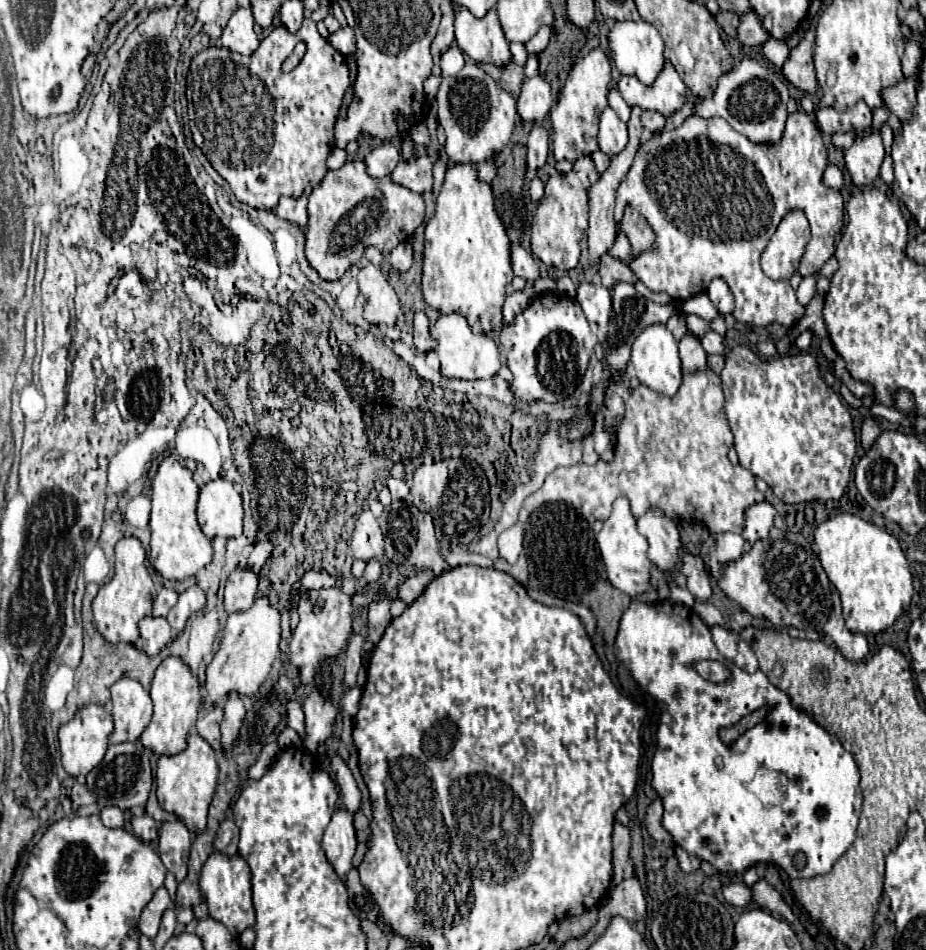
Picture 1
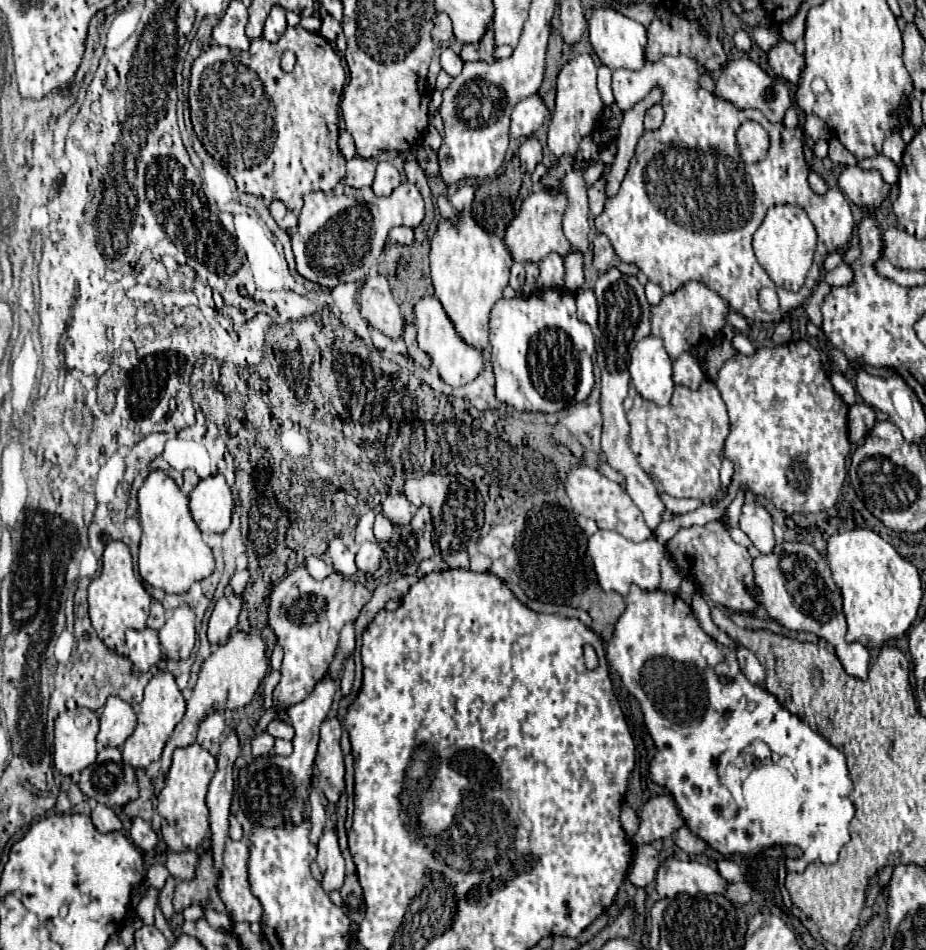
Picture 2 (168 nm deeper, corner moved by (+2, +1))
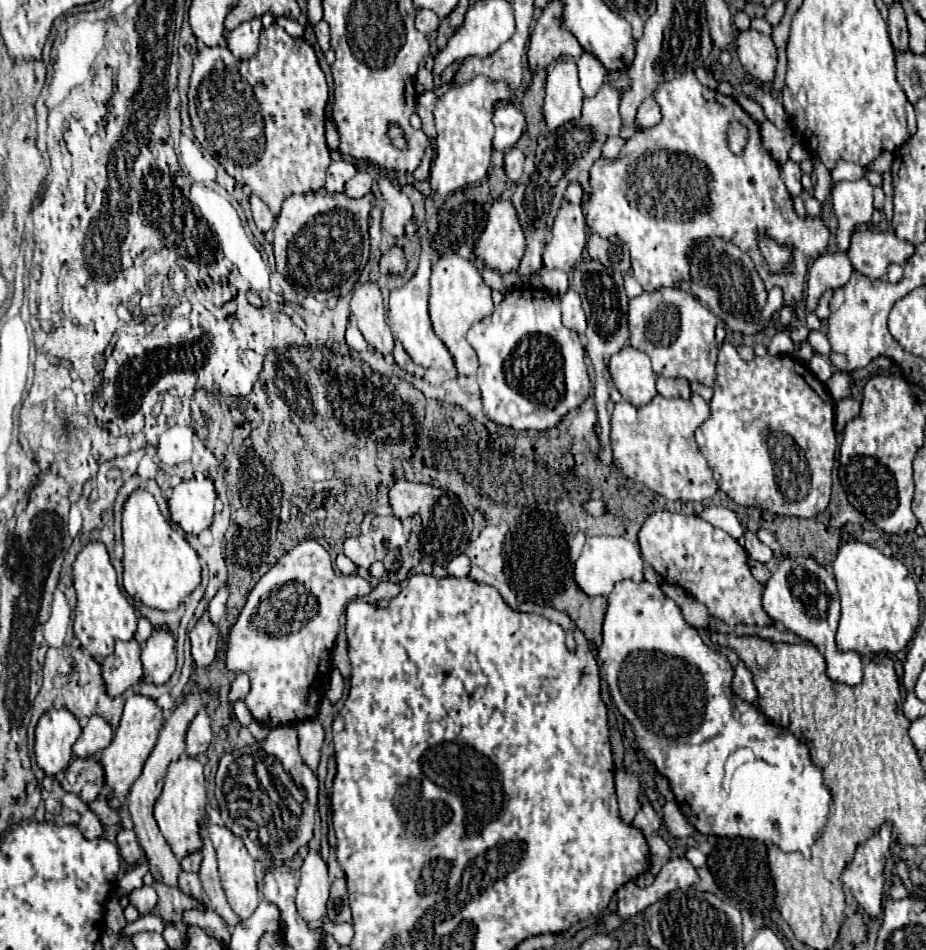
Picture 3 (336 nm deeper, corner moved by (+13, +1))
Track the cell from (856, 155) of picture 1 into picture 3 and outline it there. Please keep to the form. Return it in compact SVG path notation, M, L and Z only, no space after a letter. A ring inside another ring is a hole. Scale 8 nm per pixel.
M866 178L854 182L838 182L832 188L834 212L838 218L838 248L846 250L850 244L850 232L856 226L868 224L874 212L872 186Z

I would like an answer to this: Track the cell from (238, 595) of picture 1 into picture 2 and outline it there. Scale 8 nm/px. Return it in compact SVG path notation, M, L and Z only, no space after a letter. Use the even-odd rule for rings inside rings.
M227 588L225 594L215 602L215 608L209 620L209 632L207 632L209 642L213 646L227 640L231 630L237 626L241 608L243 608L243 598L235 594L231 588Z

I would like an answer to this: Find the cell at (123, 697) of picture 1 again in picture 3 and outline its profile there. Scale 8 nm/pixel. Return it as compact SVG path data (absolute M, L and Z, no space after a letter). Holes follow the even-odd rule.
M90 716L86 728L82 728L80 738L72 746L74 756L78 756L78 758L96 756L96 752L104 750L112 742L112 734L114 732L112 732L110 724L106 724L106 720L102 720L100 716Z

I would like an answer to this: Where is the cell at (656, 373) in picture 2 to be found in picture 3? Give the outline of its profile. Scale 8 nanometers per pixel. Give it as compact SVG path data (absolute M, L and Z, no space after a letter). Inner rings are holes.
M626 346L622 352L614 354L608 364L610 376L622 400L640 408L648 404L658 392L654 386L654 372L650 368L650 358L642 356L642 352Z

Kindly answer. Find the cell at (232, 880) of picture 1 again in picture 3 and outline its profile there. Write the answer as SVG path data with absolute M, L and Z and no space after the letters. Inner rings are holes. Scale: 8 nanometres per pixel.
M208 824L208 836L216 848L216 858L218 858L218 872L220 872L220 882L226 892L226 898L232 906L232 910L240 918L248 918L256 908L258 908L258 880L256 880L256 866L254 858L248 854L244 842L240 836L236 836L230 828L218 826L218 824Z

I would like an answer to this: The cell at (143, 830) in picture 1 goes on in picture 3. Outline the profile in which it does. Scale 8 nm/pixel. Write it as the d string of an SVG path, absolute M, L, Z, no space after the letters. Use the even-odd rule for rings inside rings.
M120 830L118 832L118 848L120 848L120 856L128 862L128 864L138 864L142 860L142 848L138 844L138 838L132 830Z

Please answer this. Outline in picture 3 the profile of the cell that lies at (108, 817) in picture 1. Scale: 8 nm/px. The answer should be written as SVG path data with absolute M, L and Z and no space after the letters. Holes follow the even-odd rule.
M90 810L82 812L82 818L78 822L78 828L80 828L80 832L88 840L94 840L94 838L100 838L102 836L102 824L100 824L100 820Z

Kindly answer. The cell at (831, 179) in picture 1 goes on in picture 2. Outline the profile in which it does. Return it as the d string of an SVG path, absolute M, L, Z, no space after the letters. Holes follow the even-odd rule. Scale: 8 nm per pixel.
M811 172L811 174L809 174L808 183L816 194L824 195L828 190L828 186L825 184L825 180L823 180L823 178L821 178L817 172Z

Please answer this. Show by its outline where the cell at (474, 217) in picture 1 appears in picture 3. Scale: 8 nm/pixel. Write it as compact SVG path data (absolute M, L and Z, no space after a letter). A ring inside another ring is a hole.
M444 254L438 258L438 262L432 266L430 286L430 320L434 334L450 350L458 376L474 376L478 370L478 356L466 340L466 332L472 324L480 322L494 310L490 288L482 282L482 276L474 268L474 264L458 254Z

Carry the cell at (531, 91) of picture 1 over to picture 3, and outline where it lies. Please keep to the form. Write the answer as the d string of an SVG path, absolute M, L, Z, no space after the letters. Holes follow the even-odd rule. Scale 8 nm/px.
M516 106L498 108L494 112L492 122L496 126L496 134L494 134L494 140L492 140L492 148L494 150L500 150L500 152L512 148L518 142L518 138L522 136L524 128L526 128L524 114Z

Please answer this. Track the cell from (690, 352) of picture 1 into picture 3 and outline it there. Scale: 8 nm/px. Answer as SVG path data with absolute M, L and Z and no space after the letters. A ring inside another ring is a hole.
M656 378L656 390L664 398L690 398L690 386L684 380L670 380L670 378Z

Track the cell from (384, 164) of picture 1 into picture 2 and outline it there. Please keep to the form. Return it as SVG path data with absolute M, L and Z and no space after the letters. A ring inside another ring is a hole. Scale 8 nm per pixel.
M355 156L353 160L347 162L347 180L353 184L353 188L363 188L371 186L375 180L375 162L371 158L361 158Z

